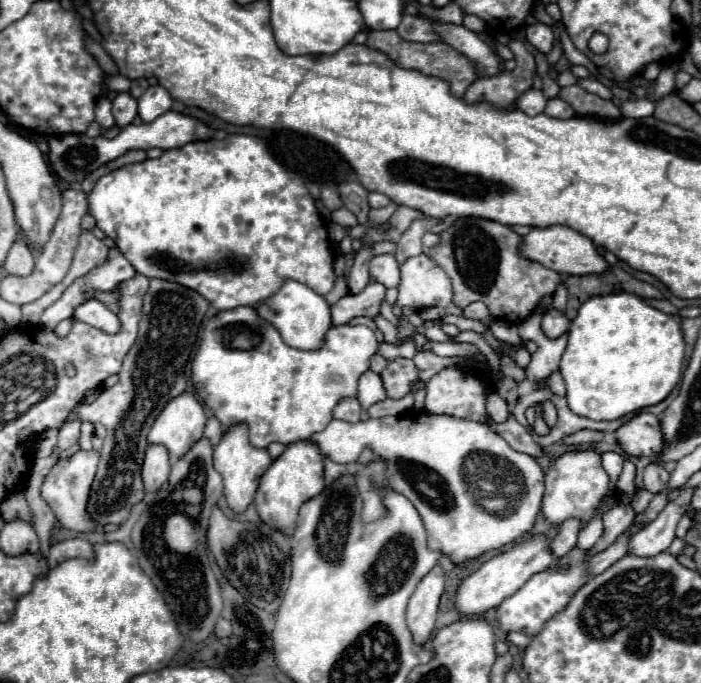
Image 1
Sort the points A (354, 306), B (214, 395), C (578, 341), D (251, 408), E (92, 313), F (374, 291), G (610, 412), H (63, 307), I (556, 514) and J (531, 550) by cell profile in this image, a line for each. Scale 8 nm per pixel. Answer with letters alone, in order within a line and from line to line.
A F
B D
C G
E
H
I
J

